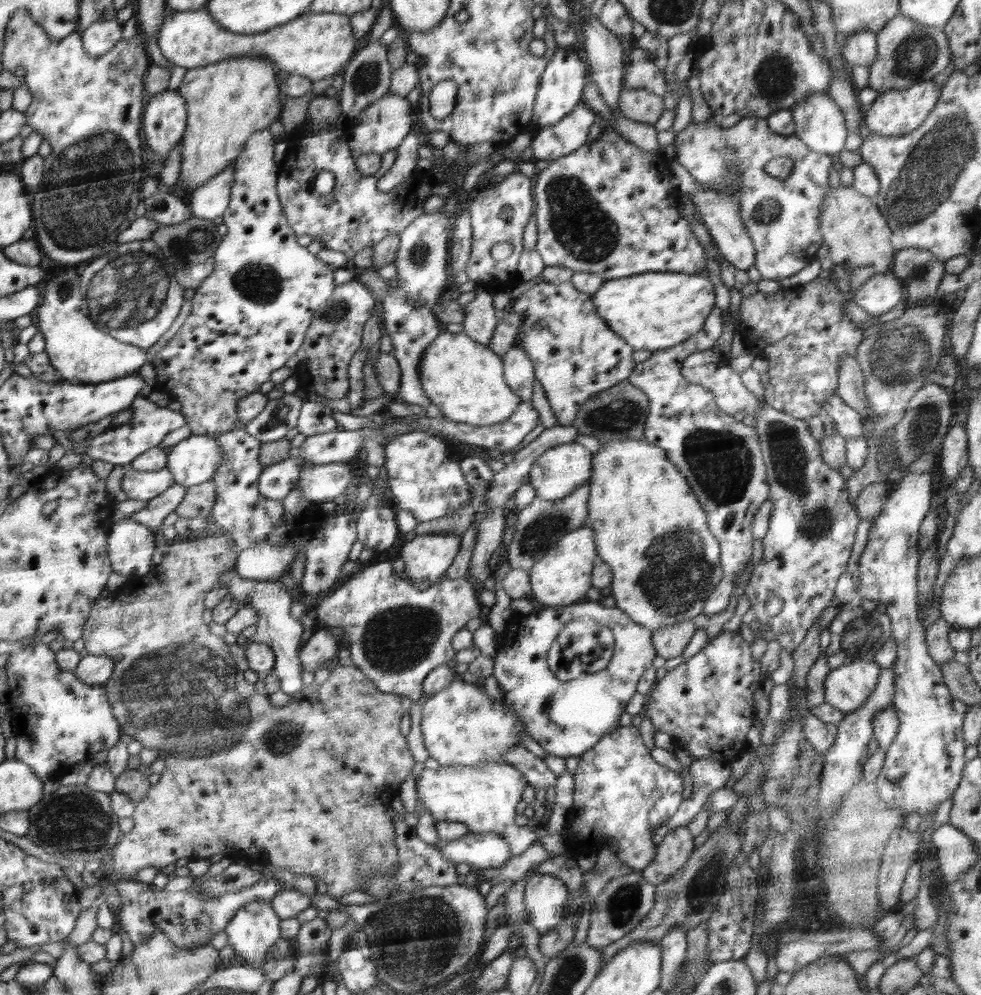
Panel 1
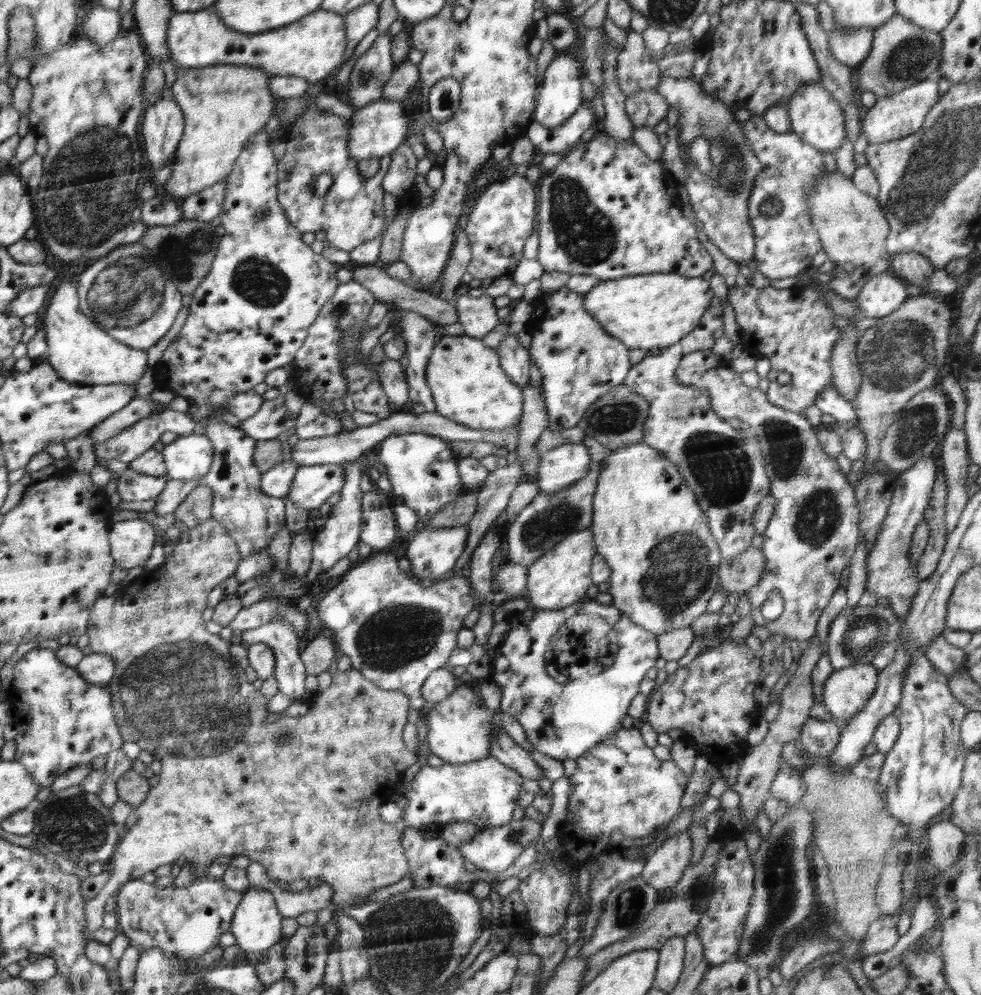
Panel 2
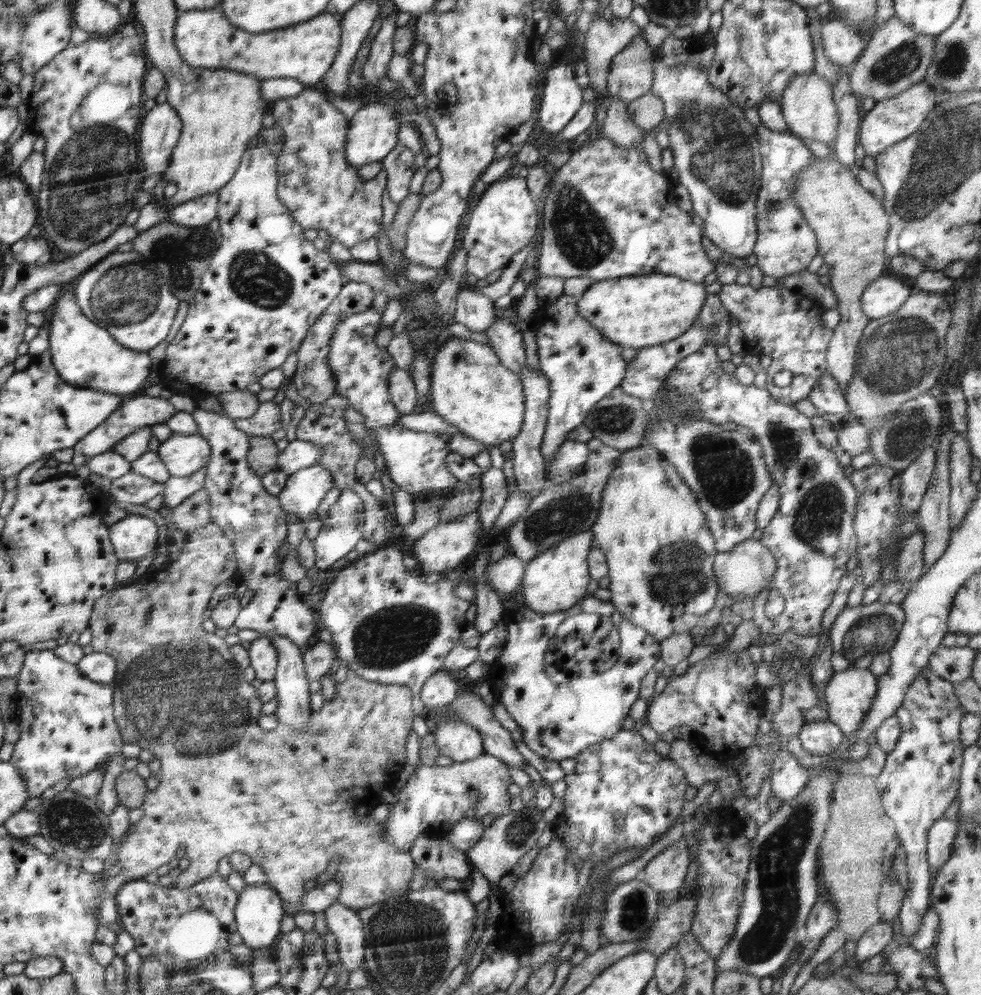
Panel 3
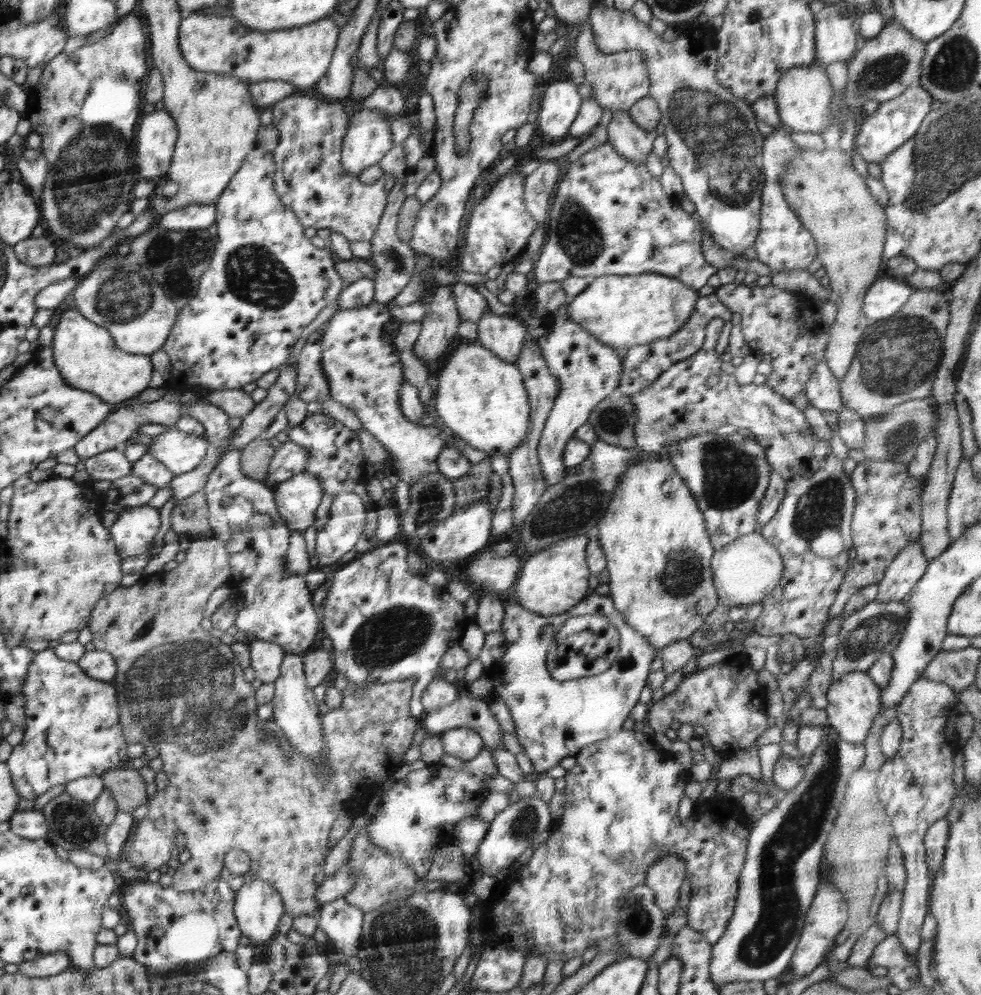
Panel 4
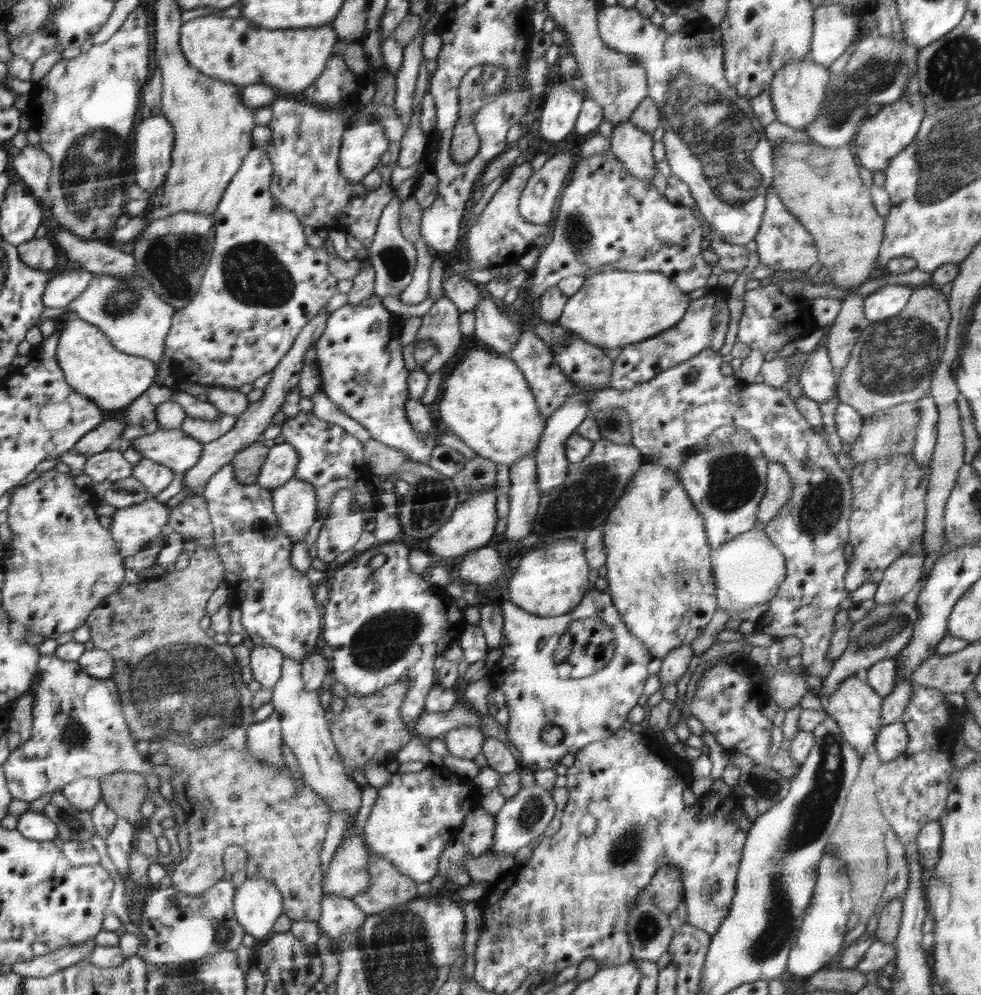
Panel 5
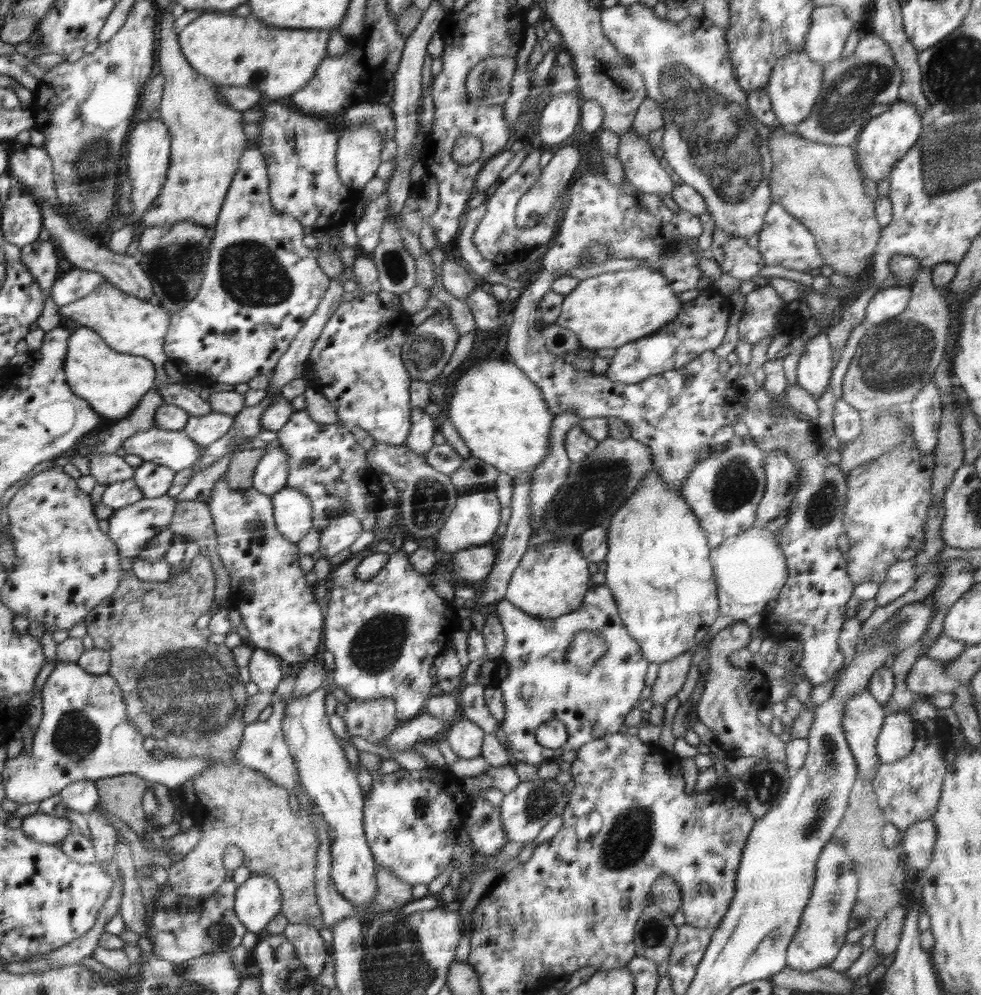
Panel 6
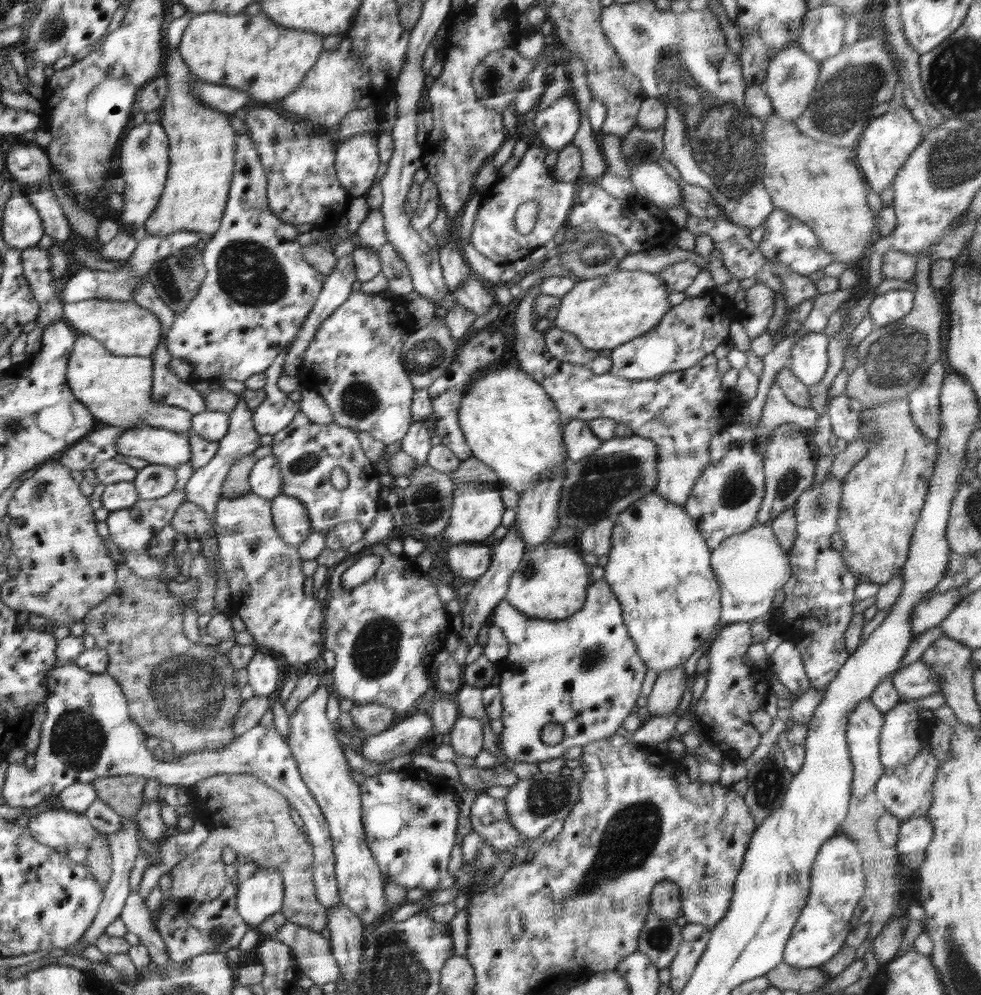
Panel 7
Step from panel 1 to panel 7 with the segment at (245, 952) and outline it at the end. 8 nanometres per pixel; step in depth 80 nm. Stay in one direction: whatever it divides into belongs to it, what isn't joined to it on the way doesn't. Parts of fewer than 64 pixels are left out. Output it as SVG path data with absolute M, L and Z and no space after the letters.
M277 868L258 869L237 887L236 910L249 928L256 929L283 906L283 875Z

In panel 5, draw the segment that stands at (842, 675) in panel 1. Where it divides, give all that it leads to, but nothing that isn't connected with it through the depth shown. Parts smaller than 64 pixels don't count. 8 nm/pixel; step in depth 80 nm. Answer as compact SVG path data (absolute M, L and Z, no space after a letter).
M860 676L848 677L840 683L830 697L823 700L823 710L836 721L846 743L850 743L860 757L867 761L873 753L874 742L880 730L883 698Z

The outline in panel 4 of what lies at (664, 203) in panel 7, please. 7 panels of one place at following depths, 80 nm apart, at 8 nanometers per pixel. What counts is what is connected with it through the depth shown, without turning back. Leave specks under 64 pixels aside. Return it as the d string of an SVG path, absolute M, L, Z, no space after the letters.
M620 112L612 113L612 120L608 124L608 142L624 158L630 162L644 162L648 160L649 152L653 148L655 139L659 136L656 129L646 131L639 128L632 118Z

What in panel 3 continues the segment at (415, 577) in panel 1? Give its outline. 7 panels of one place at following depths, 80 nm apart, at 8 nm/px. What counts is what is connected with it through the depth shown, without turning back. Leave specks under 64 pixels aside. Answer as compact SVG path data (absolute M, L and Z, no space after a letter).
M475 510L467 514L464 518L457 518L446 524L438 524L428 530L413 545L413 553L417 560L416 571L424 576L433 573L443 573L448 568L454 568L464 561L465 558L482 542L486 532L481 532L479 512Z

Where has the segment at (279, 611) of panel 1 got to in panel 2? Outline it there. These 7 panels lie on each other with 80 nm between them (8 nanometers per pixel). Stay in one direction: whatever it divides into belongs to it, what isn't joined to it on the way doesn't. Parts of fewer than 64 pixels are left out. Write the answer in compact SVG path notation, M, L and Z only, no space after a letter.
M272 618L272 622L260 628L248 630L242 633L242 645L250 647L252 642L264 642L268 647L275 652L275 672L274 677L277 680L278 691L292 699L291 710L298 710L304 703L302 695L306 691L305 678L307 677L307 669L302 660L302 654L299 650L299 636L295 633L294 628L286 622L282 622L280 618Z

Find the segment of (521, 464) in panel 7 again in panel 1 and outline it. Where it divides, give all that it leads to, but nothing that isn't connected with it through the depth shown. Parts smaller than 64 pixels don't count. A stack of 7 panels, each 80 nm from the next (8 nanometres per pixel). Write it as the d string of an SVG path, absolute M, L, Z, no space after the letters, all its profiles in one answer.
M440 333L419 364L420 383L424 394L448 419L477 427L489 427L509 419L516 412L521 398L506 385L503 364L490 347L472 340L466 333Z

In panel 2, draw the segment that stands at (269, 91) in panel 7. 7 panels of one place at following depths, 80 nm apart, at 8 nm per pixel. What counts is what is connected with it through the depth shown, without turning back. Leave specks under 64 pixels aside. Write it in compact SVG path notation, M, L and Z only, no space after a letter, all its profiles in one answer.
M214 8L199 11L176 13L174 12L168 23L165 44L171 58L181 66L200 68L203 66L227 65L258 67L266 71L270 77L274 75L292 75L305 78L309 83L318 82L326 78L332 70L342 64L347 50L346 18L341 14L328 12L321 8L314 13L307 14L302 20L293 22L282 28L264 31L263 33L244 33L228 27Z

